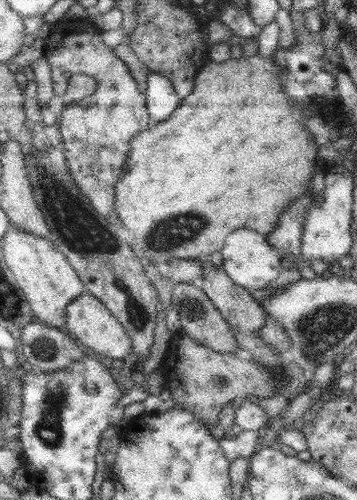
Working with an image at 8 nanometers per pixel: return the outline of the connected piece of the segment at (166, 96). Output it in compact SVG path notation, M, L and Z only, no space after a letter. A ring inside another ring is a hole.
M159 72L149 73L148 85L146 95L151 116L159 123L167 121L182 105L182 97L177 93L173 80Z

